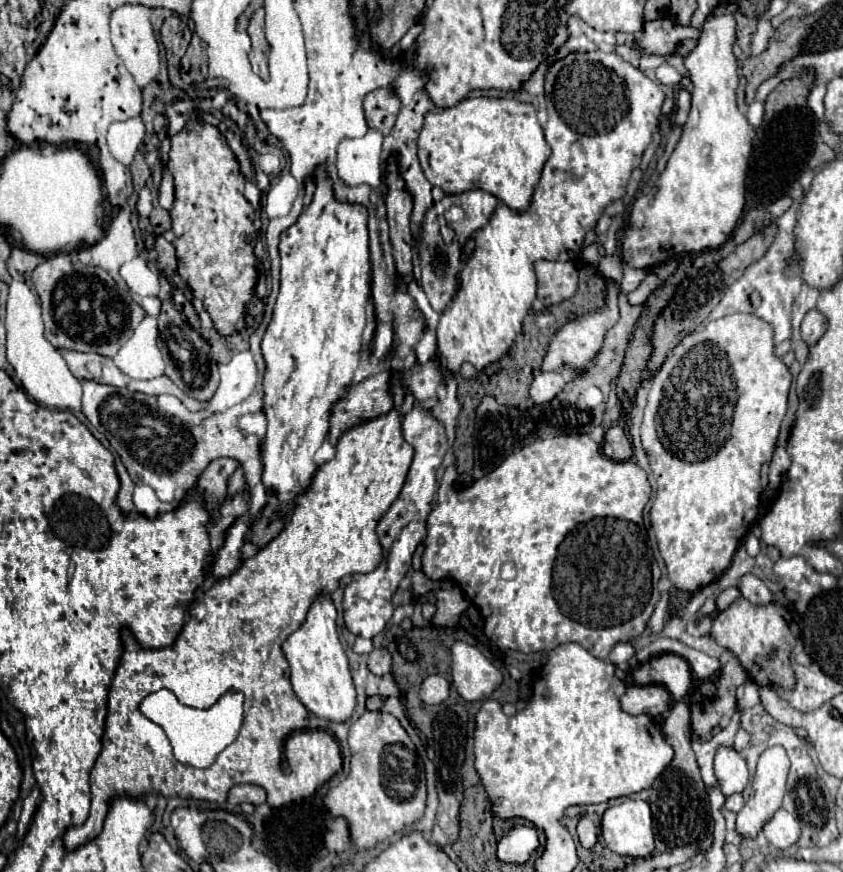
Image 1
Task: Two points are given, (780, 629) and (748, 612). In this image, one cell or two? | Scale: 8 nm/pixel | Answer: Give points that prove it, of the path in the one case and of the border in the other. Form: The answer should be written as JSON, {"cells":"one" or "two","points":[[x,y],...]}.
{"cells":"one","points":[[770,638],[755,626]]}

